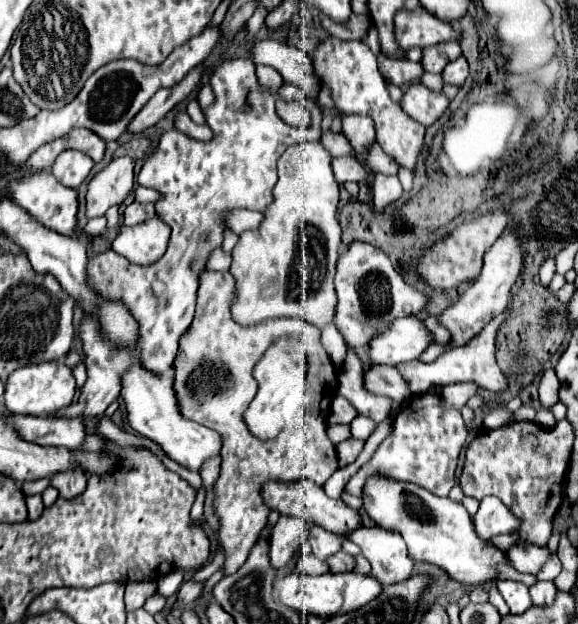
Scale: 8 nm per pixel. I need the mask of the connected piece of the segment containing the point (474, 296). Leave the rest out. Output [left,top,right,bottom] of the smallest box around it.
[438,227,522,347]

